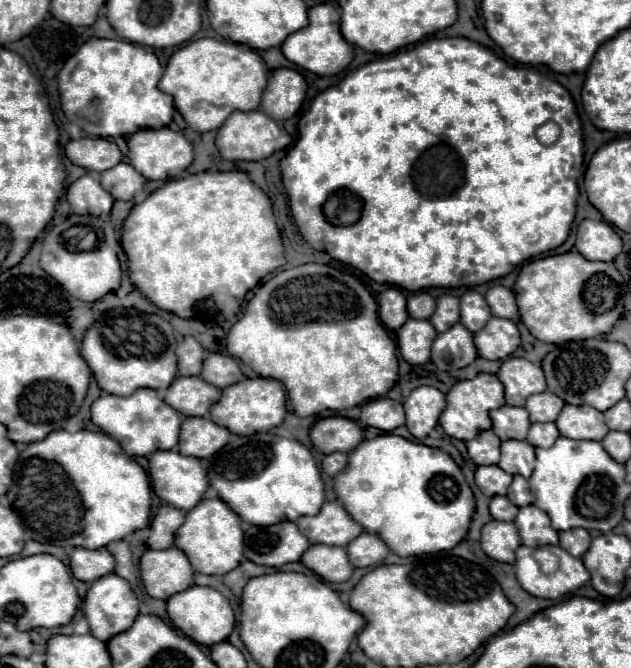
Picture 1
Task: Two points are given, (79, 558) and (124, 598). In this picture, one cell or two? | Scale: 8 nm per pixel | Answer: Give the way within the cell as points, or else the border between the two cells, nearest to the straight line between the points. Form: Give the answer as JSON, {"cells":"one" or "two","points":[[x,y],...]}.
{"cells":"two","points":[[89,584],[92,584],[94,581],[96,581],[96,579],[101,579],[103,576],[109,575],[110,573],[114,572]]}

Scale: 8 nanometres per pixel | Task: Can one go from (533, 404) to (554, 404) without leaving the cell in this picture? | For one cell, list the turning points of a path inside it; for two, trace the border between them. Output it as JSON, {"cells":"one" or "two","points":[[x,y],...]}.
{"cells":"one","points":[[543,397]]}

